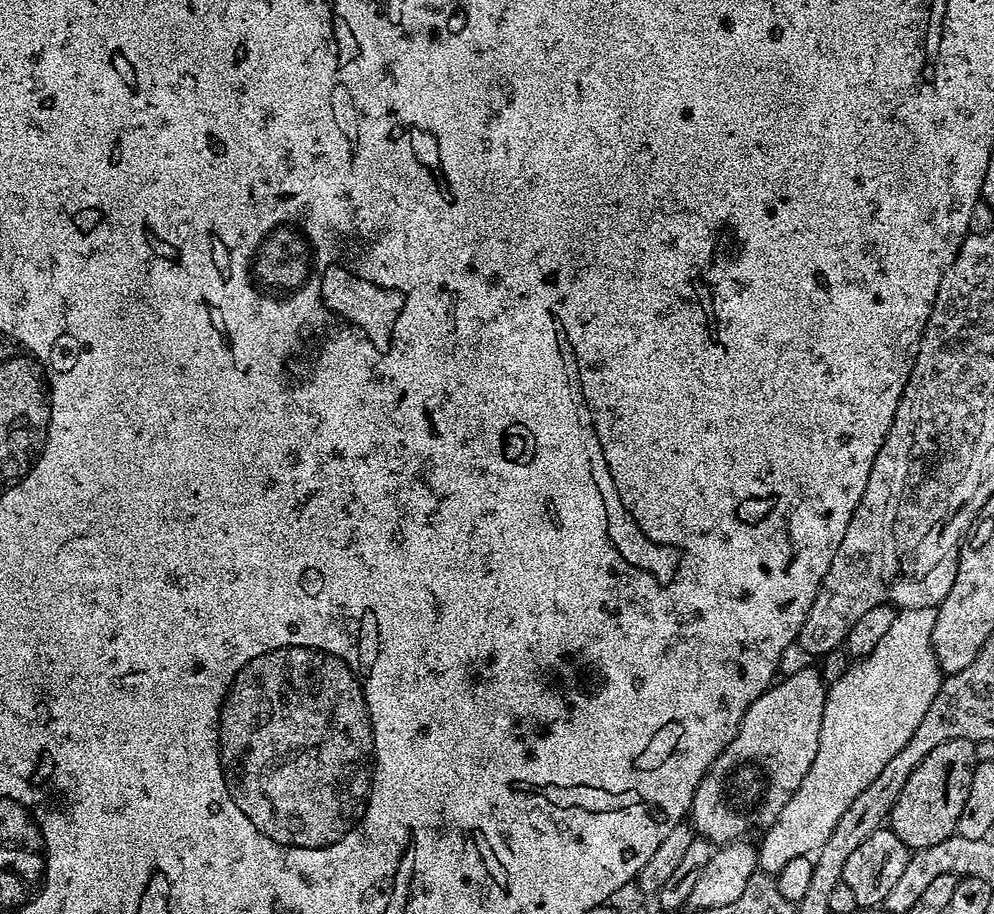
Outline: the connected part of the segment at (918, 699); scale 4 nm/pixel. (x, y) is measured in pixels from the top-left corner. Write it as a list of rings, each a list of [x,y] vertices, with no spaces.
[[[936,608],[897,611],[893,625],[873,652],[849,666],[846,674],[830,685],[818,754],[814,754],[814,762],[790,802],[782,806],[782,814],[758,840],[759,871],[775,874],[790,858],[811,857],[819,852],[850,802],[910,742],[910,734],[918,730],[918,722],[922,722],[940,689],[942,673],[932,645],[935,617]]]

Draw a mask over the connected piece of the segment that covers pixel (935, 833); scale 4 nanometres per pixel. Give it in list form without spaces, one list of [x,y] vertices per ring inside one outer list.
[[[947,740],[942,742],[942,746],[934,746],[934,750],[930,750],[930,754],[922,758],[914,774],[910,774],[906,786],[898,794],[898,800],[894,802],[890,817],[892,832],[898,834],[898,838],[902,838],[909,850],[937,845],[938,842],[957,835],[958,818],[962,808],[966,806],[966,794],[970,794],[970,778],[974,778],[974,770],[978,763],[976,748],[977,745],[970,740]]]

